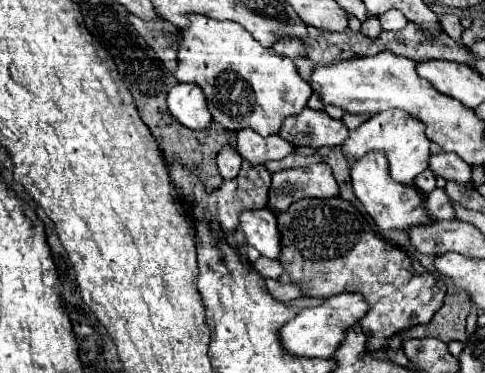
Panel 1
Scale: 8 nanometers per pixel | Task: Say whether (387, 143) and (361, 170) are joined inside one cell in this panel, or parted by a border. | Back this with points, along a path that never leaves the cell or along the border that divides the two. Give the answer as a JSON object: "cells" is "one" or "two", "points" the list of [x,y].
{"cells":"two","points":[[351,163],[358,161],[366,153],[382,152],[388,160],[390,175],[398,183],[413,184]]}

